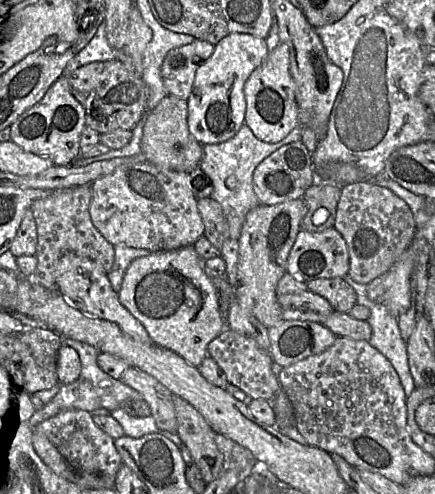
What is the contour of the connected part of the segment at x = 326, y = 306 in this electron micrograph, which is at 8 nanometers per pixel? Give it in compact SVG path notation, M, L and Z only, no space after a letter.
M309 290L300 293L278 295L282 318L323 324L334 309L323 297Z

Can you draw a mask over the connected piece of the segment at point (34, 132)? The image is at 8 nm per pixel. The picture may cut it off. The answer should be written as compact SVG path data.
M71 59L44 97L10 125L12 142L27 152L50 159L56 166L71 165L80 155L80 138L86 126L85 109L72 95L68 84L68 77L79 67L79 62Z

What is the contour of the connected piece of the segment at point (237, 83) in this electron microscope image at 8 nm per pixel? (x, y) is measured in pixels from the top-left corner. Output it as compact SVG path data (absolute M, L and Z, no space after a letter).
M231 33L221 39L213 54L196 71L188 101L190 133L202 145L233 138L245 123L244 85L269 53L266 40L246 33Z

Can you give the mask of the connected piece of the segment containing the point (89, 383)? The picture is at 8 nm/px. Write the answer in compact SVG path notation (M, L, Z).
M62 338L62 344L73 348L78 353L82 367L80 376L73 383L61 384L59 393L37 413L37 418L28 424L31 429L36 427L38 432L40 423L63 410L84 410L90 413L112 412L120 408L128 399L144 399L139 392L102 371L97 364L99 351L96 348L70 338Z

